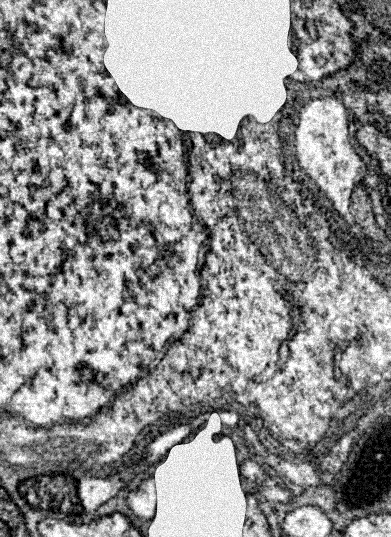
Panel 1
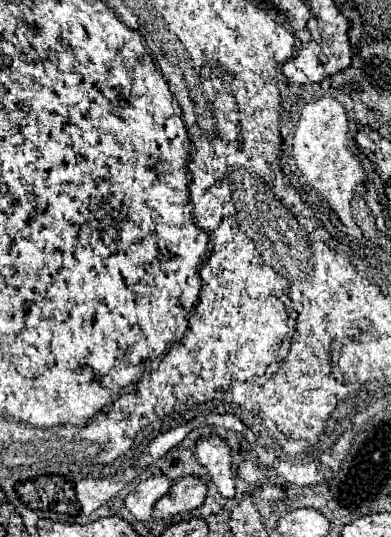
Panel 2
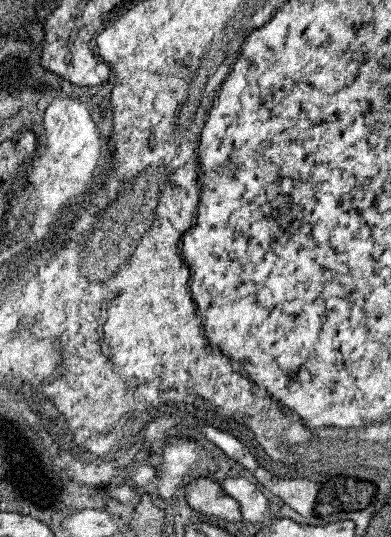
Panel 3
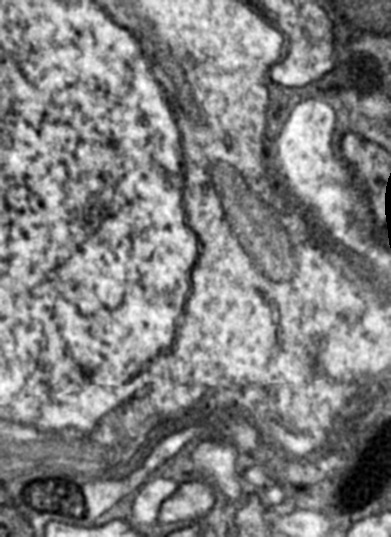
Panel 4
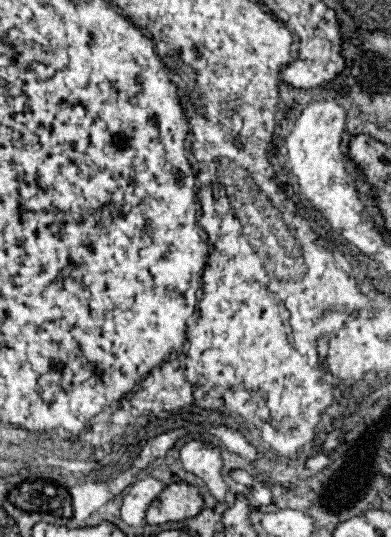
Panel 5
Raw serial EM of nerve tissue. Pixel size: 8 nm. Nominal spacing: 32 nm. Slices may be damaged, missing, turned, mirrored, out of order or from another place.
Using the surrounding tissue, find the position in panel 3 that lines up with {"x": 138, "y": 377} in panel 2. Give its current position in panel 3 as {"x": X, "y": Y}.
{"x": 252, "y": 377}

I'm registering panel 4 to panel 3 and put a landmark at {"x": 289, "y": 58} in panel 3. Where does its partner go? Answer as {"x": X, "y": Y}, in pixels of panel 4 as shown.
{"x": 90, "y": 58}

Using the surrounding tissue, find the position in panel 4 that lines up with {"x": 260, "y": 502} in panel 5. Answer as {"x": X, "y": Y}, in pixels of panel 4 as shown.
{"x": 271, "y": 502}

